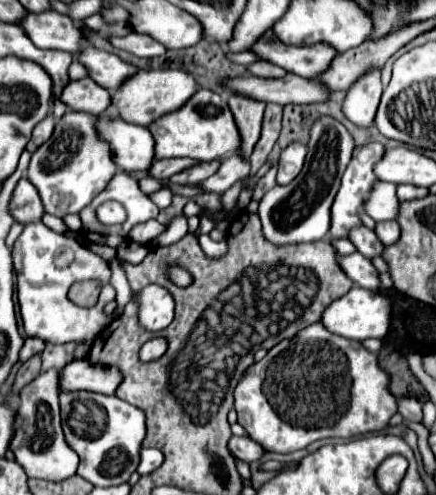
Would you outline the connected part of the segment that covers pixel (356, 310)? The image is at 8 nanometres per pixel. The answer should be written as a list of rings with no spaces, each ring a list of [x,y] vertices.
[[[353,287],[347,295],[335,299],[331,305],[327,305],[327,309],[323,311],[321,323],[327,331],[341,335],[345,339],[355,339],[355,341],[363,341],[369,337],[383,339],[387,335],[389,323],[391,323],[391,301],[375,291],[369,291],[363,287]]]

